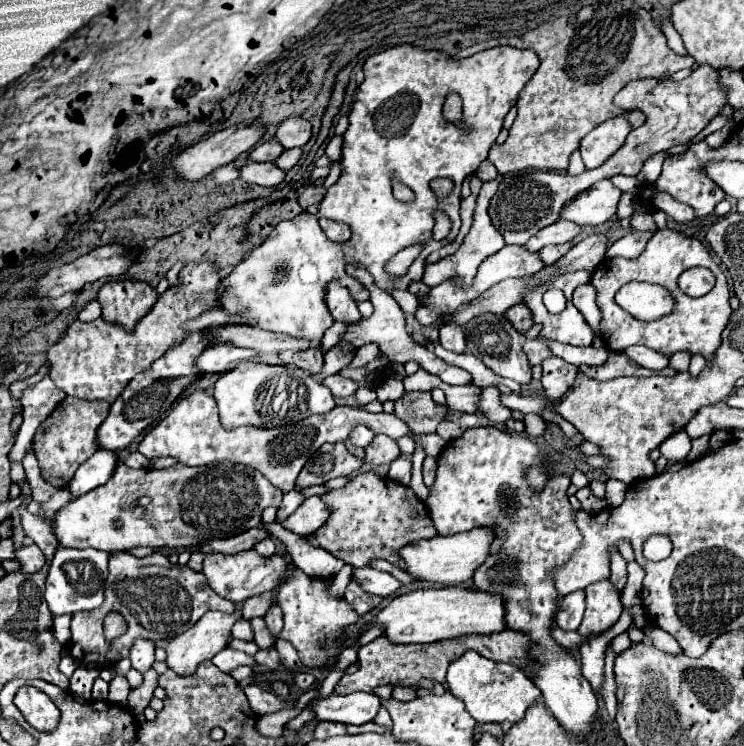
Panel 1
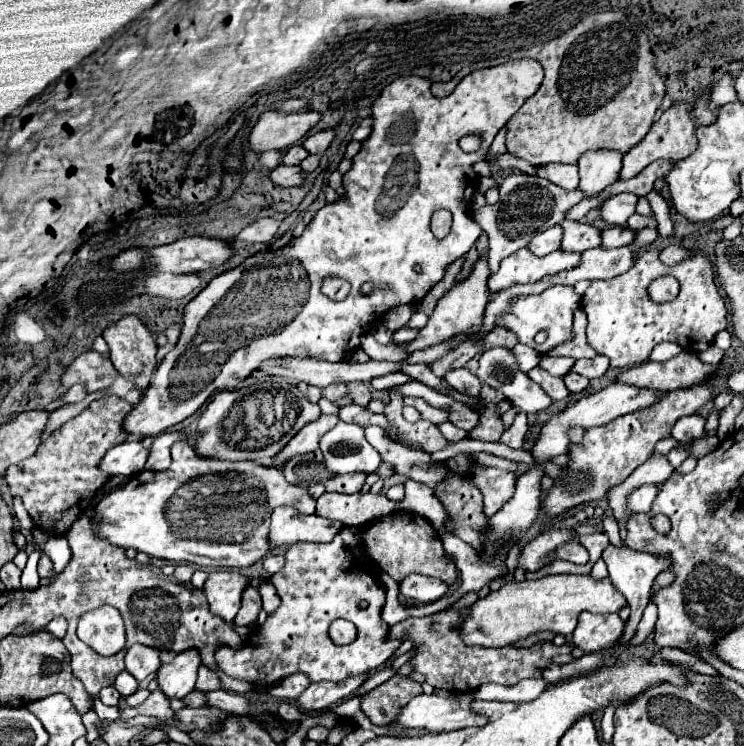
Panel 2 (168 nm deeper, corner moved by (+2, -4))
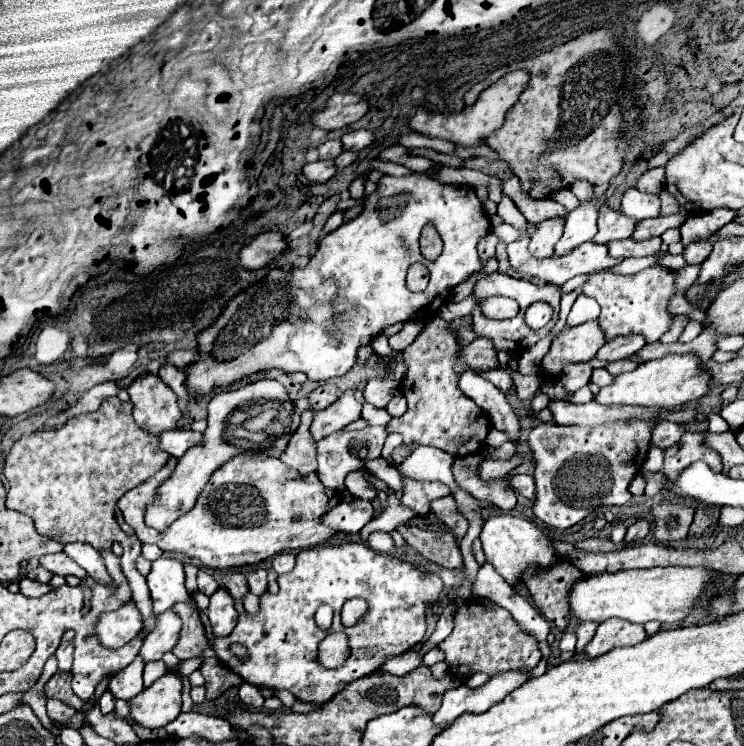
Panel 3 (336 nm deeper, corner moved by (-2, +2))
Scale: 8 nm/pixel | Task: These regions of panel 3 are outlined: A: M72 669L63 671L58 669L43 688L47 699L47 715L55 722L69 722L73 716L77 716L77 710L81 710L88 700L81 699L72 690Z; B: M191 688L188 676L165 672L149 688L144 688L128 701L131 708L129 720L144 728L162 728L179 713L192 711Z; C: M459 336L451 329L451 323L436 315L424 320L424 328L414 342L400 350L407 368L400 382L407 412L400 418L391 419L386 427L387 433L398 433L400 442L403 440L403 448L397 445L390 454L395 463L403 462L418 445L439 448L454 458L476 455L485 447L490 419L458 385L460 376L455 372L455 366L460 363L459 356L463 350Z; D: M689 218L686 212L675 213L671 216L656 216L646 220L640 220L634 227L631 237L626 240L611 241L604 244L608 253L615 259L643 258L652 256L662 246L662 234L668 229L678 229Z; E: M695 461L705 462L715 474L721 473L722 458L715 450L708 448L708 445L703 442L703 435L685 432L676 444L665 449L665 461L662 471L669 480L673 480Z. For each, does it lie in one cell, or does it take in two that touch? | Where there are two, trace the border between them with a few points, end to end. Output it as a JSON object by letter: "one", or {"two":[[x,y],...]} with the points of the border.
{"A":{"two":[[48,699],[56,697],[76,710]]},"B":{"two":[[183,676],[182,691],[180,693],[180,709],[182,712]]},"C":"one","D":{"two":[[629,237],[633,239],[646,239],[653,236],[660,237]]},"E":"one"}

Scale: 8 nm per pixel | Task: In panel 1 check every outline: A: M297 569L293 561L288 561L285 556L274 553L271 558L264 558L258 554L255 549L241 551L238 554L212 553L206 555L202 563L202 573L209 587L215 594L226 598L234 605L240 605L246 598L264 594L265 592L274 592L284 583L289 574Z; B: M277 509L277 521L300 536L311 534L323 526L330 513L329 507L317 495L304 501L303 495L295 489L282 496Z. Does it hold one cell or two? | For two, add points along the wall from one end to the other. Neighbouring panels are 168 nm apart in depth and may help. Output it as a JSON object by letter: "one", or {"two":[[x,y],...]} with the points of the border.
{"A":"one","B":{"two":[[303,501],[292,512],[281,522]]}}

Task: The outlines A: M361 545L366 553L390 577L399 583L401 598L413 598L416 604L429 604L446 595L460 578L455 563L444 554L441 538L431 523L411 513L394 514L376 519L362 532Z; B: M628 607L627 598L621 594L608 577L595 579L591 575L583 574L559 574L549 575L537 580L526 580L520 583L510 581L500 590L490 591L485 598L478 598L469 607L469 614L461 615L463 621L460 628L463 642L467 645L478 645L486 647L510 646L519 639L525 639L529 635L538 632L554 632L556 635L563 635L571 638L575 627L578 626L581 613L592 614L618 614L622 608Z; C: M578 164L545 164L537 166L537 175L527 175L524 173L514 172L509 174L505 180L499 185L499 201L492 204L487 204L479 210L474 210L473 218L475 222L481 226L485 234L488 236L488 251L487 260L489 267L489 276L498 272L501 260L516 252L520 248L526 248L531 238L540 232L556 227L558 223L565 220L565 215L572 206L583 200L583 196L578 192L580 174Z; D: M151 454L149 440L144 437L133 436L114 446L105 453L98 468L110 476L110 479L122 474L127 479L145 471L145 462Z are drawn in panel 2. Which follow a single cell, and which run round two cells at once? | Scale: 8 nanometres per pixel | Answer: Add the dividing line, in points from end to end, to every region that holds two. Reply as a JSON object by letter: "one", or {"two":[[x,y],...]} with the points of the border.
{"A":{"two":[[399,580],[412,573],[424,574],[439,577],[451,587]]},"B":"one","C":{"two":[[536,175],[548,179],[569,191],[577,189]]},"D":"one"}

